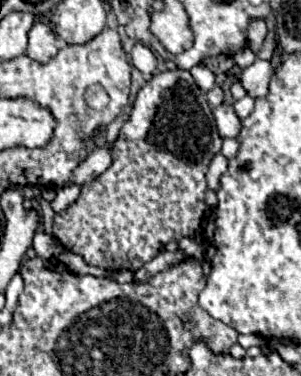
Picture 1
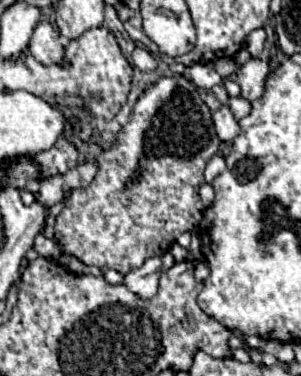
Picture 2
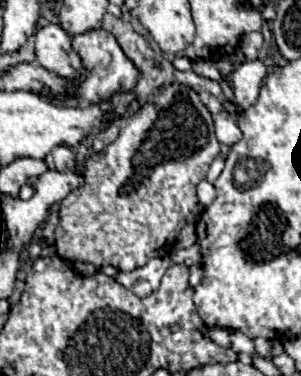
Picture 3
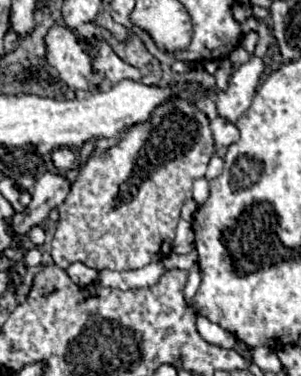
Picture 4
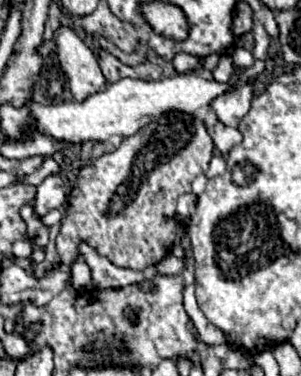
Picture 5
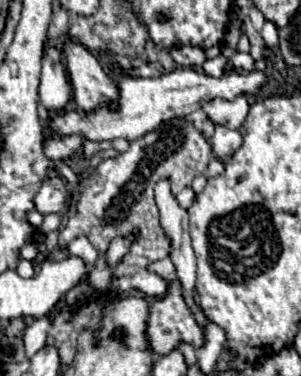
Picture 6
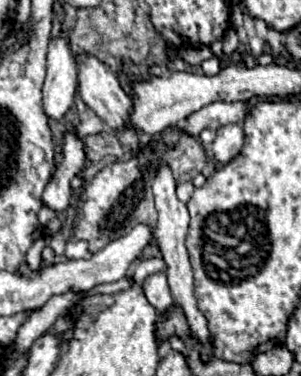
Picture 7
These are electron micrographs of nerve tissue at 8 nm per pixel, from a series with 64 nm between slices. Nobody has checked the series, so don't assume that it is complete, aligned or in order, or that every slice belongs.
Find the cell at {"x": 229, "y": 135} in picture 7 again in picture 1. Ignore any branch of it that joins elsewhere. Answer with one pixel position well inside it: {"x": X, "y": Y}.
{"x": 228, "y": 123}

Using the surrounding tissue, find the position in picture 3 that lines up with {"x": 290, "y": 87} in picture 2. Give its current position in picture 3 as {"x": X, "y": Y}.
{"x": 290, "y": 89}

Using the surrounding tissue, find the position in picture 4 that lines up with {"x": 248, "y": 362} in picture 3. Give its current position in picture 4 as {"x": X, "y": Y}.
{"x": 250, "y": 368}

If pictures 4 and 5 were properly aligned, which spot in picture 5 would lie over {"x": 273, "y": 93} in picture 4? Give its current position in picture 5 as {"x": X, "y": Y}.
{"x": 275, "y": 95}

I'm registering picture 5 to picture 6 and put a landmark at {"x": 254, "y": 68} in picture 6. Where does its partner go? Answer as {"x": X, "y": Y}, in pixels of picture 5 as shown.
{"x": 257, "y": 67}

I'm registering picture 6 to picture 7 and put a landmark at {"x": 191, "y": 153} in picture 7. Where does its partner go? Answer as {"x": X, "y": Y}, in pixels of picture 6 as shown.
{"x": 191, "y": 152}

